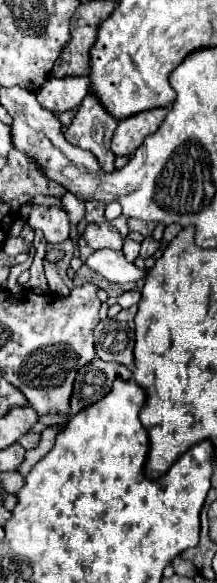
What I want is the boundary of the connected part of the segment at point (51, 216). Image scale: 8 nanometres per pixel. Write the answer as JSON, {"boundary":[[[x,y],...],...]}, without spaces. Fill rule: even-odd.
{"boundary":[[[34,206],[28,224],[32,228],[38,228],[44,232],[46,242],[50,244],[60,244],[70,238],[70,224],[68,224],[68,214],[60,208],[48,208],[48,206]]]}

